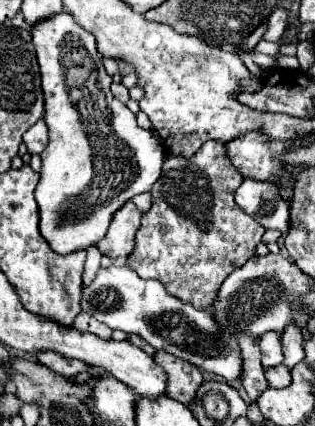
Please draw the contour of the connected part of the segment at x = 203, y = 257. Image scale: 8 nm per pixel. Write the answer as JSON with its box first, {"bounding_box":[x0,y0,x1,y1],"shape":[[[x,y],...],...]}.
{"bounding_box":[127,142,265,310],"shape":[[[205,142],[193,156],[167,156],[159,180],[153,184],[153,206],[141,218],[141,226],[135,234],[135,250],[127,256],[127,266],[141,278],[159,280],[167,292],[185,304],[205,310],[213,304],[217,288],[229,276],[229,272],[245,264],[261,242],[265,228],[261,228],[249,214],[245,214],[233,200],[235,190],[243,182],[243,176],[229,164],[225,146],[221,142]]]}

